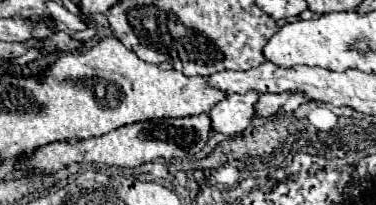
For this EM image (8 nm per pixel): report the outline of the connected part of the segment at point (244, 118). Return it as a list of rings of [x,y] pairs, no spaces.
[[[249,90],[243,96],[241,94],[225,96],[209,112],[213,130],[227,134],[227,136],[241,134],[251,124],[251,118],[255,116],[255,104],[257,104],[259,96],[261,94],[257,90]]]

